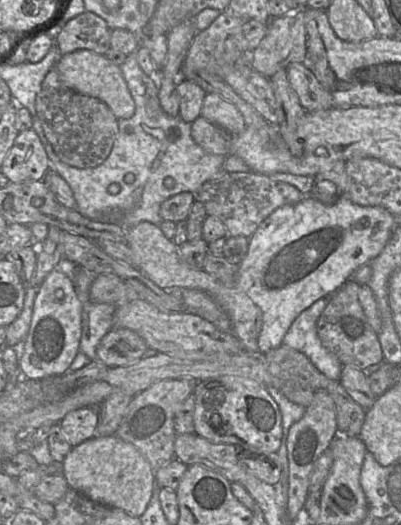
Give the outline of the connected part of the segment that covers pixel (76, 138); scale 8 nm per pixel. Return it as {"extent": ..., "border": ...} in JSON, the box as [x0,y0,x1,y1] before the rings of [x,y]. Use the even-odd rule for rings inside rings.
{"extent":[35,67,119,169],"border":[[[56,67],[45,76],[35,107],[45,136],[63,163],[87,169],[107,159],[119,133],[118,119],[105,103],[68,88],[60,79]]]}

